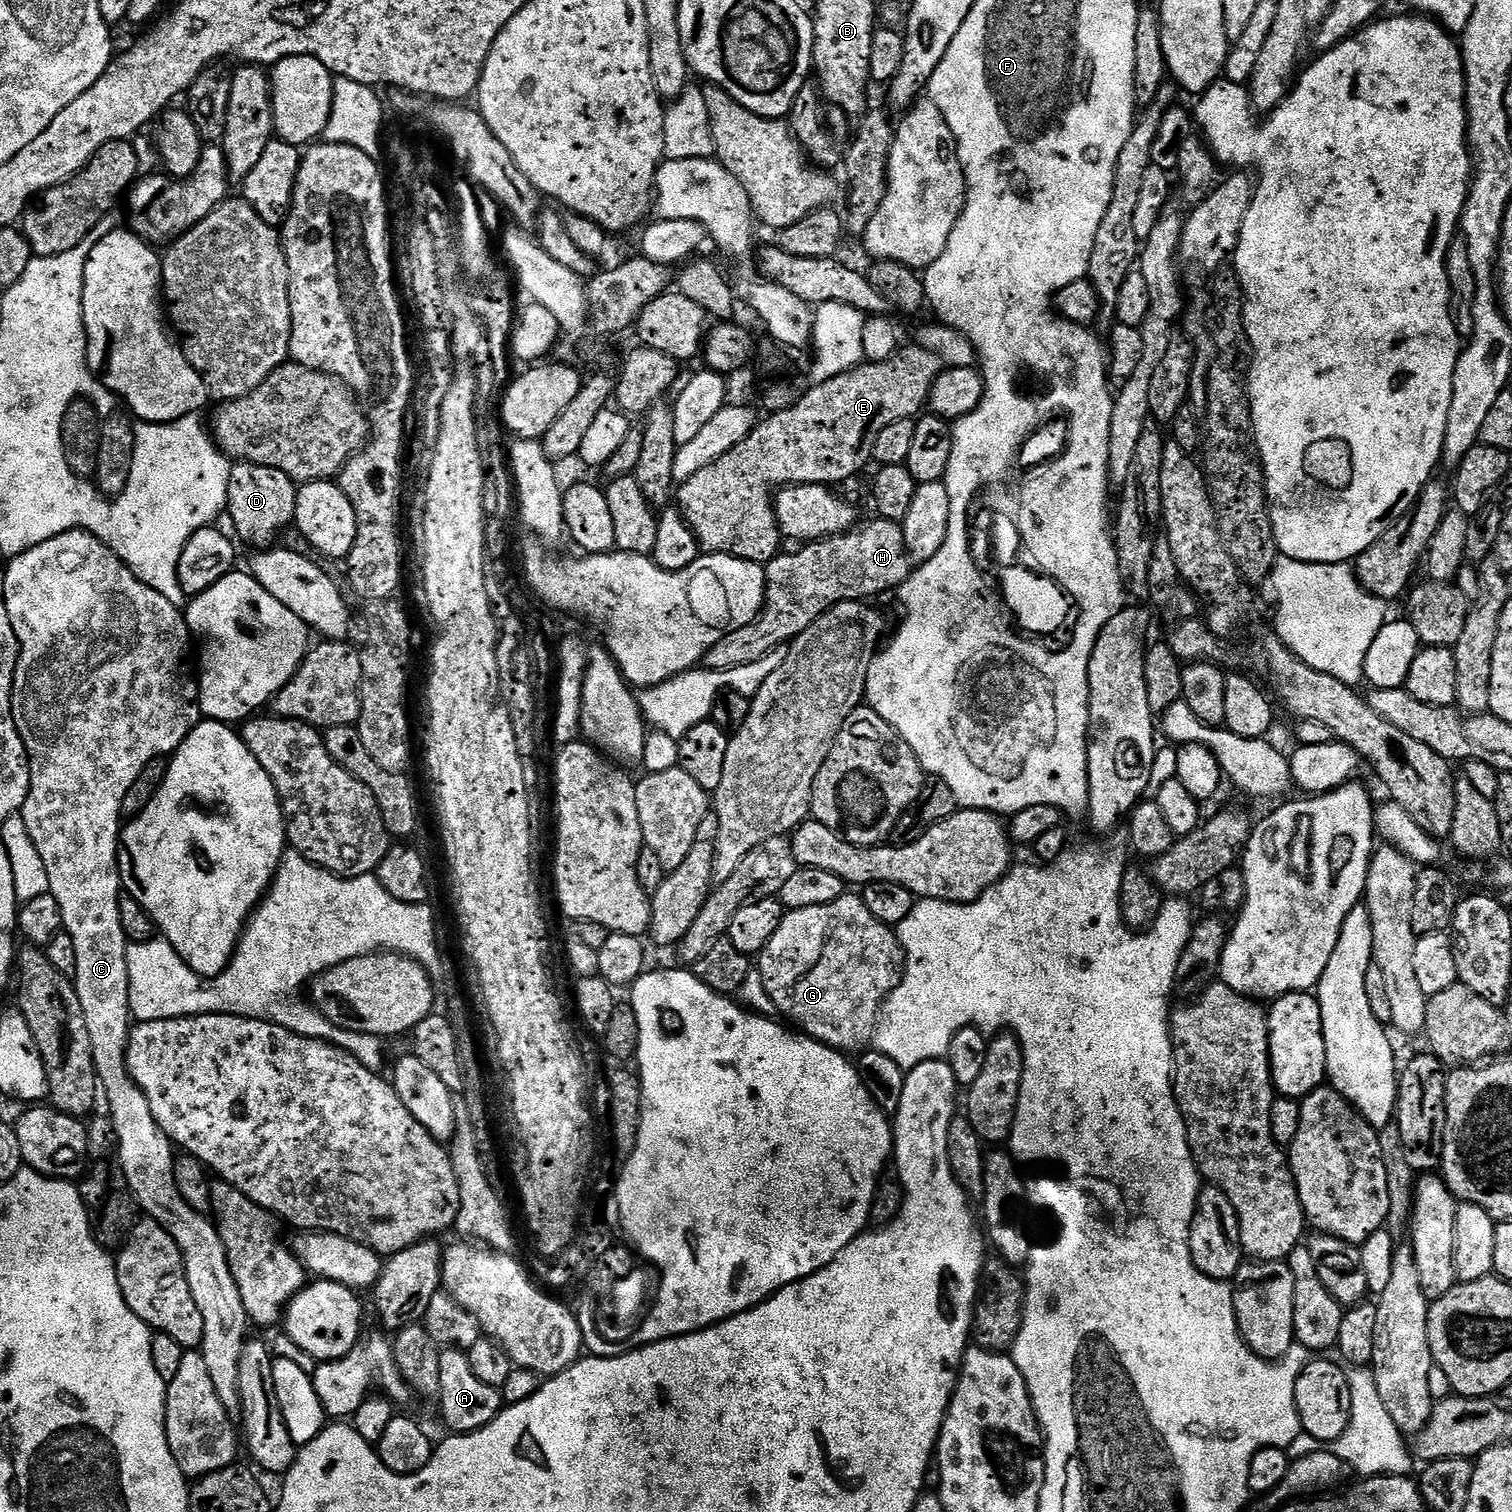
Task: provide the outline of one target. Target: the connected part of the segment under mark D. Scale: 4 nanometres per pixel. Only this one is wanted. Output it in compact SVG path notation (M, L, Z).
M240 462L235 465L232 469L232 490L230 493L230 516L232 512L232 520L236 523L236 528L249 540L252 544L264 544L260 546L268 546L273 543L272 539L279 534L283 528L288 528L292 524L292 519L295 521L298 516L298 484L297 481L293 480L292 477L288 476L282 470L277 468L271 468L270 466L262 466L261 464L250 464L247 462Z

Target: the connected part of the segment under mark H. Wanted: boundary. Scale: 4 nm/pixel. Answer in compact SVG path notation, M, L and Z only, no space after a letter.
M876 518L873 524L861 523L850 532L842 536L829 536L827 540L805 543L797 552L781 554L767 565L766 571L770 577L770 599L752 623L726 634L726 638L719 640L704 656L703 667L709 672L725 672L738 666L750 666L776 648L791 645L814 623L822 614L829 612L835 604L843 600L867 601L868 596L876 596L879 592L888 592L891 588L899 589L907 585L908 577L914 572L914 560L910 555L908 538L904 534L903 523L895 520Z

